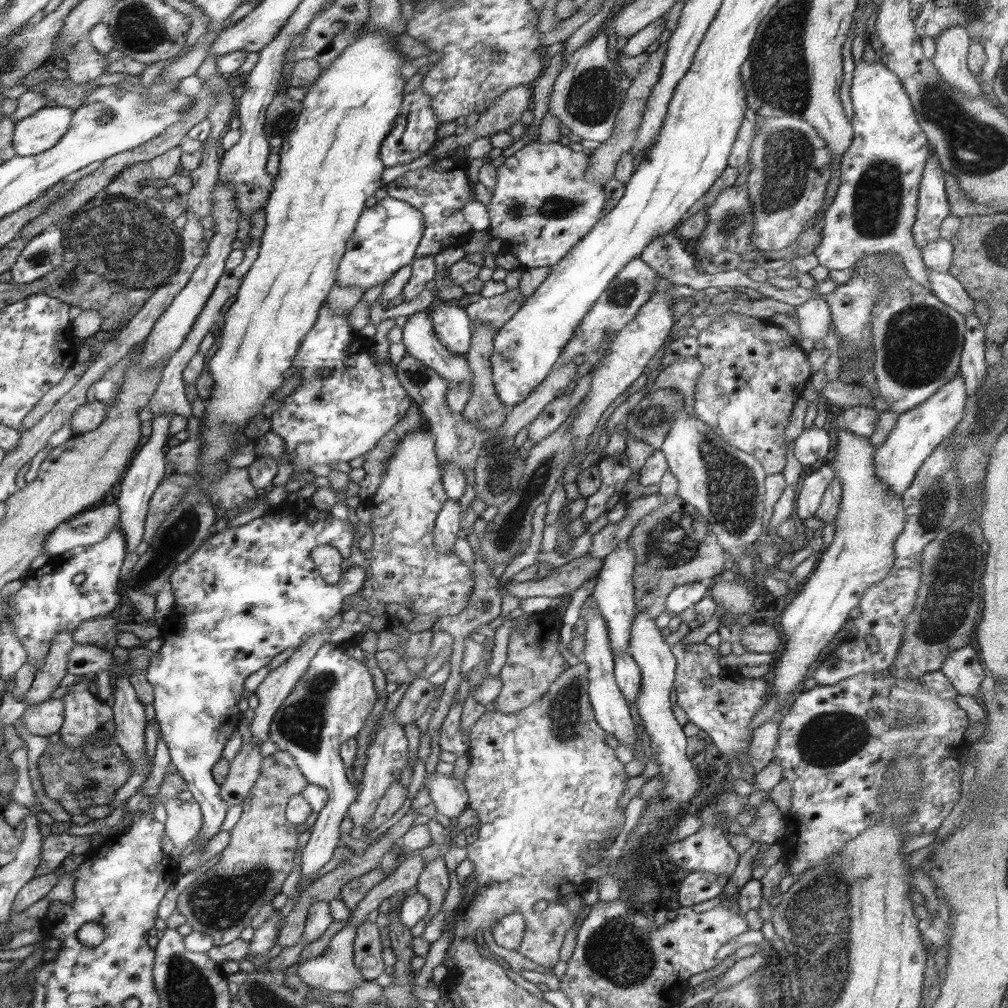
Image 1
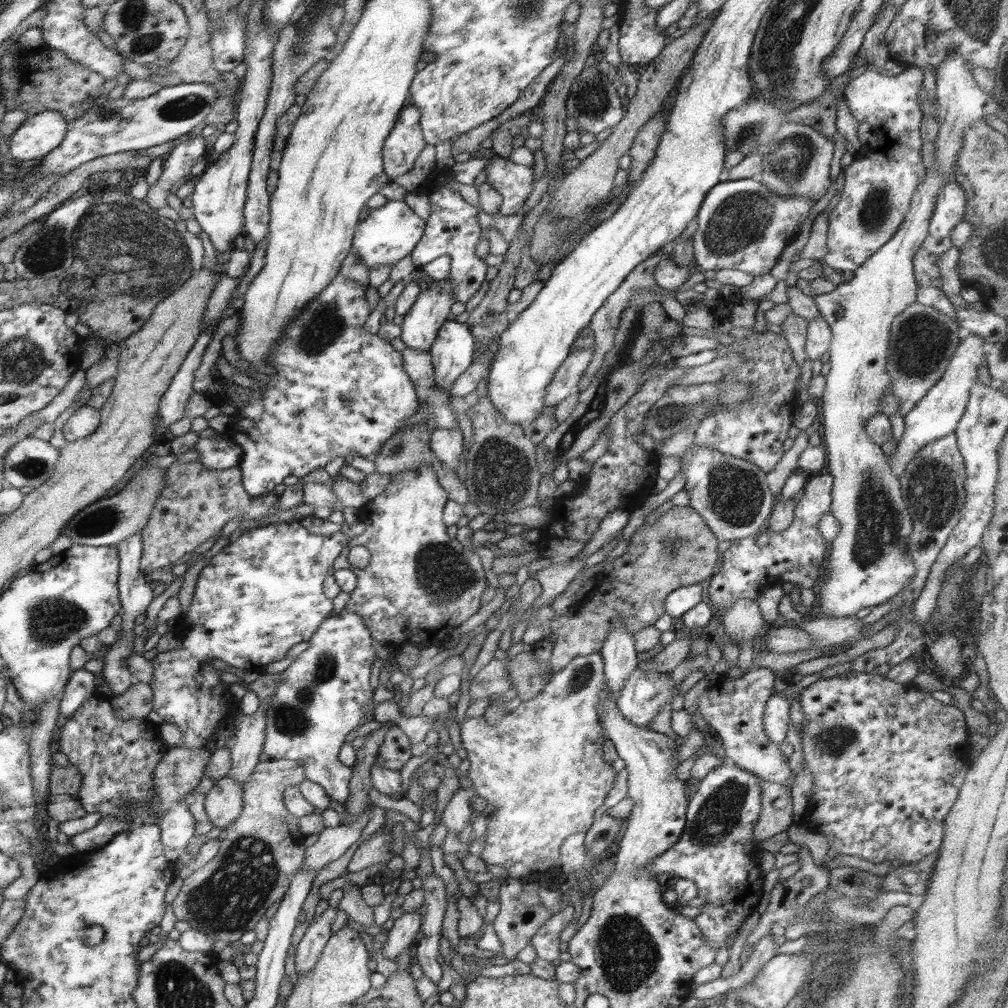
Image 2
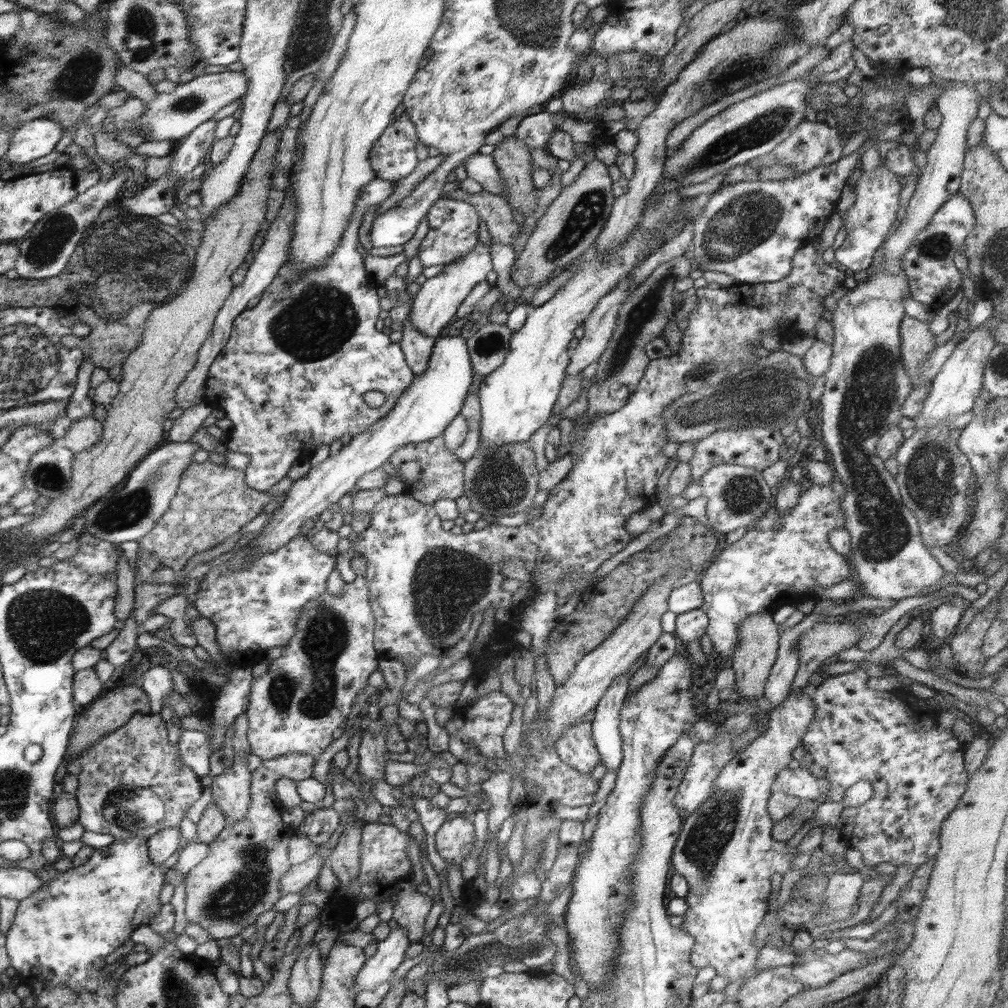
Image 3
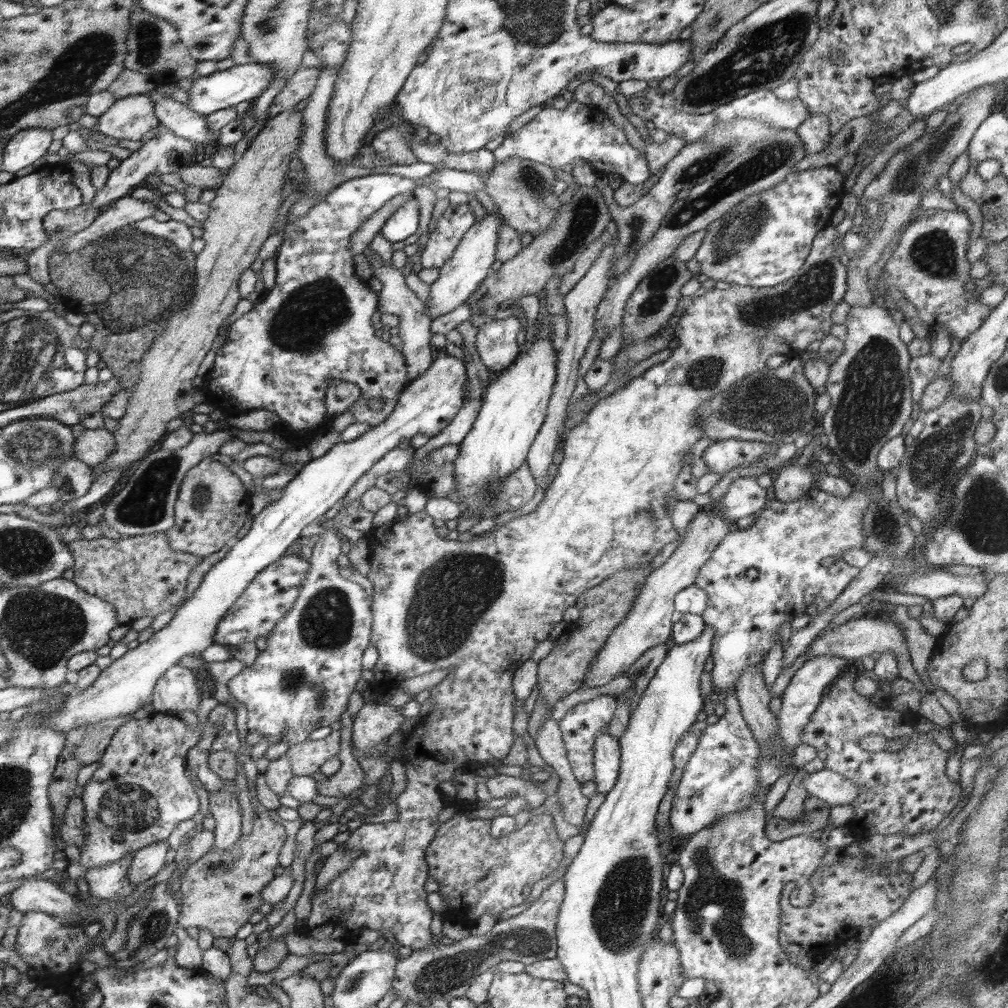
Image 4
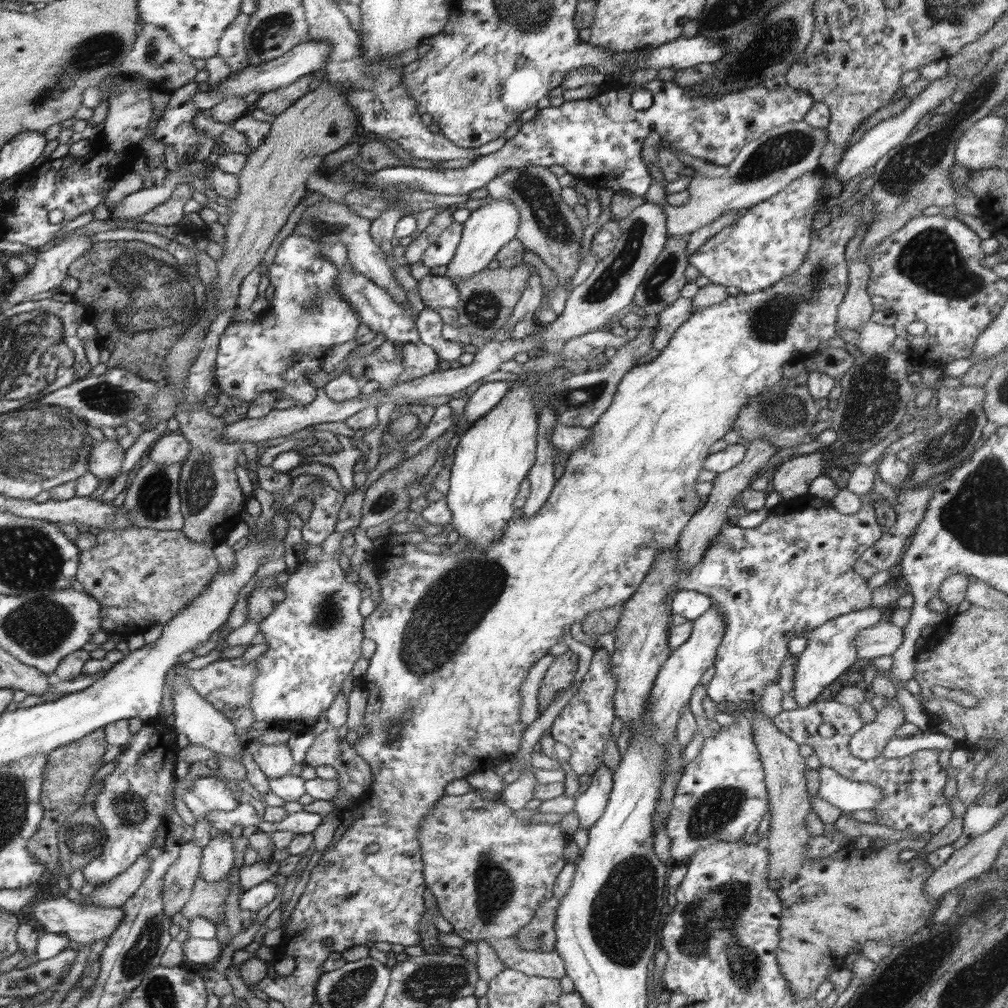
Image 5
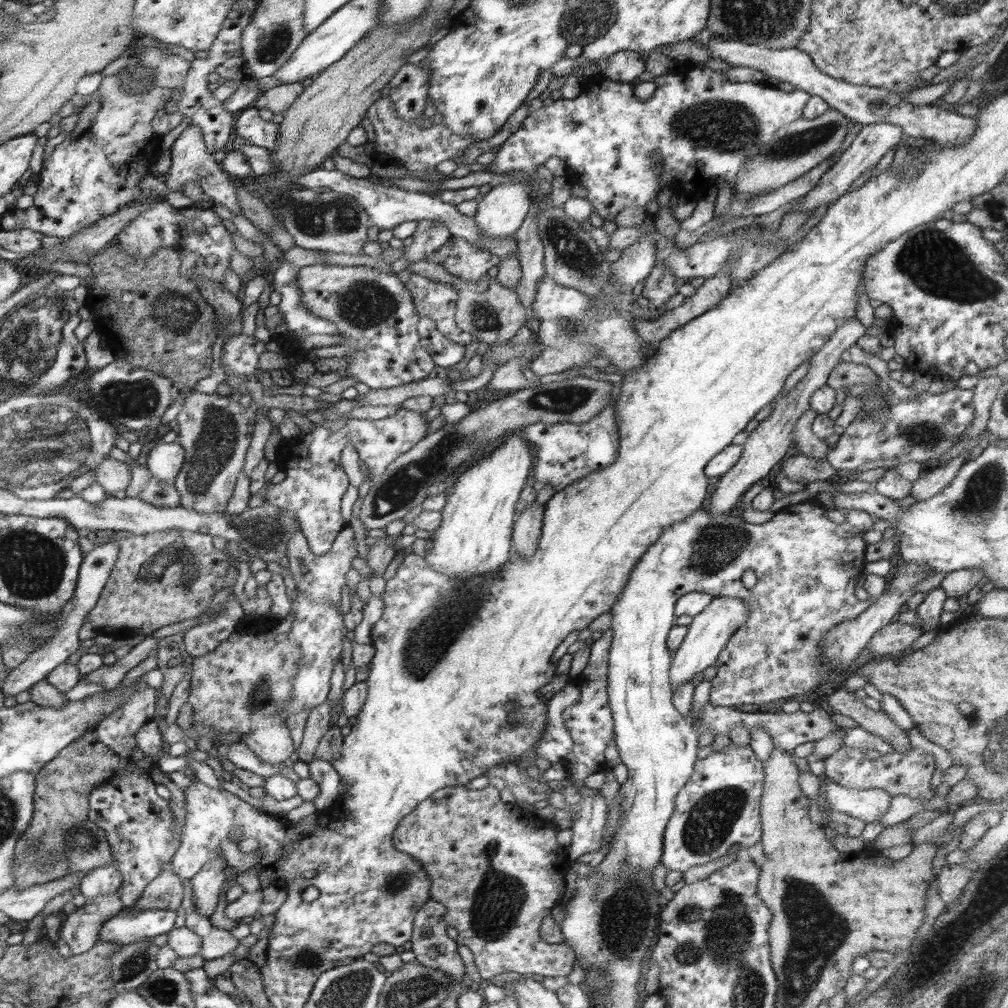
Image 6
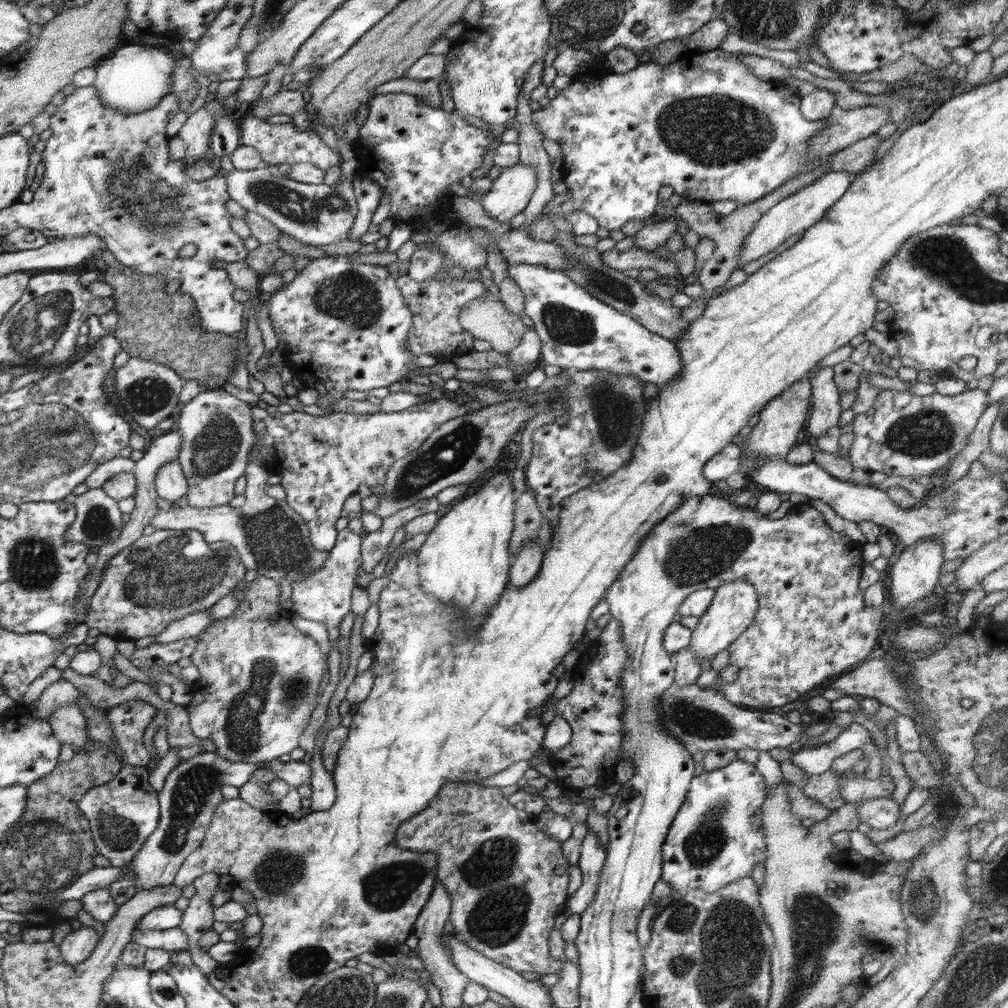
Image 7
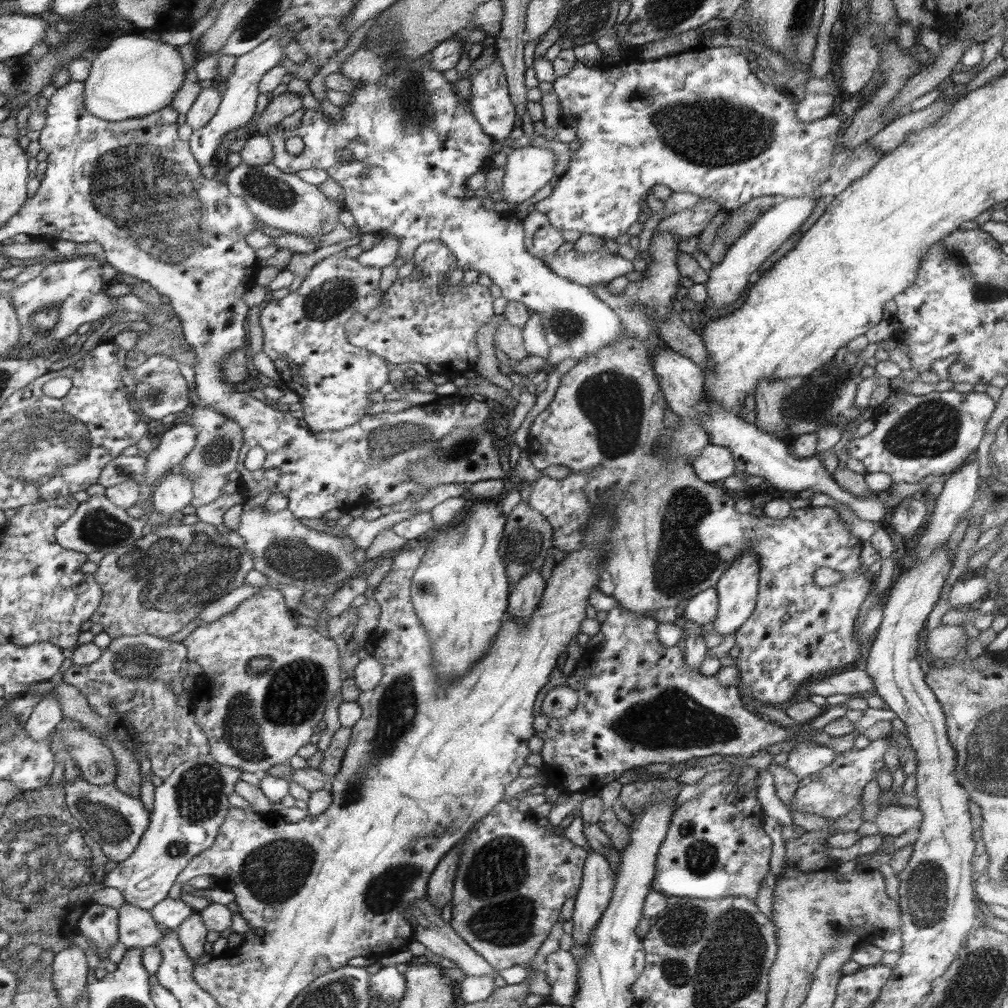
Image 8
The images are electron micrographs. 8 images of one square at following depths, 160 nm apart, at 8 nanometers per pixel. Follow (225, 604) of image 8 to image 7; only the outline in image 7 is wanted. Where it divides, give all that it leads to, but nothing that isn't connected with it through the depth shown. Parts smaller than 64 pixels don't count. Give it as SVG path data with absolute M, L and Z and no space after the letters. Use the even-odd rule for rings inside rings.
M206 611L190 614L184 619L171 623L169 627L166 627L164 632L156 635L156 639L152 644L171 643L182 640L183 638L198 636L208 626L211 626L213 622L210 614Z

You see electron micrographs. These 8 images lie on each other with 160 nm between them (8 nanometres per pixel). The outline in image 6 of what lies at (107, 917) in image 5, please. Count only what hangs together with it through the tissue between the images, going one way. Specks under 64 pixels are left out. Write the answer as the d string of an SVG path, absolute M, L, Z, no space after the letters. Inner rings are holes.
M122 910L105 923L98 942L112 941L132 944L143 939L151 939L158 934L166 934L174 928L177 911L171 910Z

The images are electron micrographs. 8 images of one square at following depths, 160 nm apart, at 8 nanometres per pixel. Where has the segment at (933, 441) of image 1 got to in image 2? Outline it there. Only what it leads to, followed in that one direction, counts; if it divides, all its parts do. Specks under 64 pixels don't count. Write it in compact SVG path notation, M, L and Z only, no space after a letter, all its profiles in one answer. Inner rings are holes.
M976 334L968 335L956 347L952 360L947 364L946 370L942 373L940 380L919 400L914 408L904 417L905 431L900 441L897 442L896 451L887 462L894 474L899 476L903 472L905 464L914 456L914 453L933 440L948 436L955 432L958 421L965 413L969 401L970 391L975 385L978 376L978 368L982 364L984 353L987 352L987 342L981 340Z

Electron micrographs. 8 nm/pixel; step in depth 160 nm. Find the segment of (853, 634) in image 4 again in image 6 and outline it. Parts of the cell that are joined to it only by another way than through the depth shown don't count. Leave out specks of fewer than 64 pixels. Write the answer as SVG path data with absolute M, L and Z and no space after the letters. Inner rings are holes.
M896 620L882 627L882 629L878 629L878 632L875 632L869 640L866 648L868 647L873 652L873 655L901 655L902 652L913 646L921 634L923 632L918 627L911 624L903 624Z

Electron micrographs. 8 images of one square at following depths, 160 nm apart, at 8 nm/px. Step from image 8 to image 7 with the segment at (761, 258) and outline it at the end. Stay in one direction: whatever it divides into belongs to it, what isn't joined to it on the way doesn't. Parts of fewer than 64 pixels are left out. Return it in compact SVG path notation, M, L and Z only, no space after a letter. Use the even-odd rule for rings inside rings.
M832 170L822 175L816 182L796 192L794 195L784 198L773 208L770 208L762 218L754 225L753 231L743 240L737 266L743 266L752 260L758 260L769 252L776 250L780 244L784 244L790 236L804 232L814 226L826 215L826 212L842 198L846 189L850 186L855 174L852 172L834 172Z

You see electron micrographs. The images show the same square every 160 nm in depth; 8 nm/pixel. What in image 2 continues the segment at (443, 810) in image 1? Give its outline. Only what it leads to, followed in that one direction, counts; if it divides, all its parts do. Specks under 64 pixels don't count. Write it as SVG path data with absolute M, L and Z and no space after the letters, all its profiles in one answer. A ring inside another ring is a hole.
M462 786L452 796L441 816L441 823L446 825L447 832L455 832L459 837L460 832L470 824L473 807L470 807L469 800L474 795L472 788Z

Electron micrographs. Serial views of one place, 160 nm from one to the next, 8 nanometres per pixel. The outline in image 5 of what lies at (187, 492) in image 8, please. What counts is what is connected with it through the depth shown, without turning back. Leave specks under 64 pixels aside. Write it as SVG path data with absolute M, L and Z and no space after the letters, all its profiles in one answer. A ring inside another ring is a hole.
M173 434L160 436L149 449L149 457L159 466L168 466L175 462L183 462L190 452L190 443L184 435Z

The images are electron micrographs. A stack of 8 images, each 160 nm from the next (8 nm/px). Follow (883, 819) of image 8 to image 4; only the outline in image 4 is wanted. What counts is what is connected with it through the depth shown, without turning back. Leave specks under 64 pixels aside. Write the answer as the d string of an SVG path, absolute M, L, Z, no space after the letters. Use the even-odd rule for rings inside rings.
M830 769L810 773L804 780L808 796L816 796L831 806L850 805L861 793L855 782Z

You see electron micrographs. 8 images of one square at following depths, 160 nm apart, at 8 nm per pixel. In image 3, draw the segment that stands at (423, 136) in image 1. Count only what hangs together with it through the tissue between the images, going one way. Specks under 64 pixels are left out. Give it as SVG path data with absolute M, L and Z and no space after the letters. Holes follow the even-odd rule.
M402 114L372 146L369 159L377 177L396 183L408 176L419 162L416 157L418 143L416 126L410 116Z

